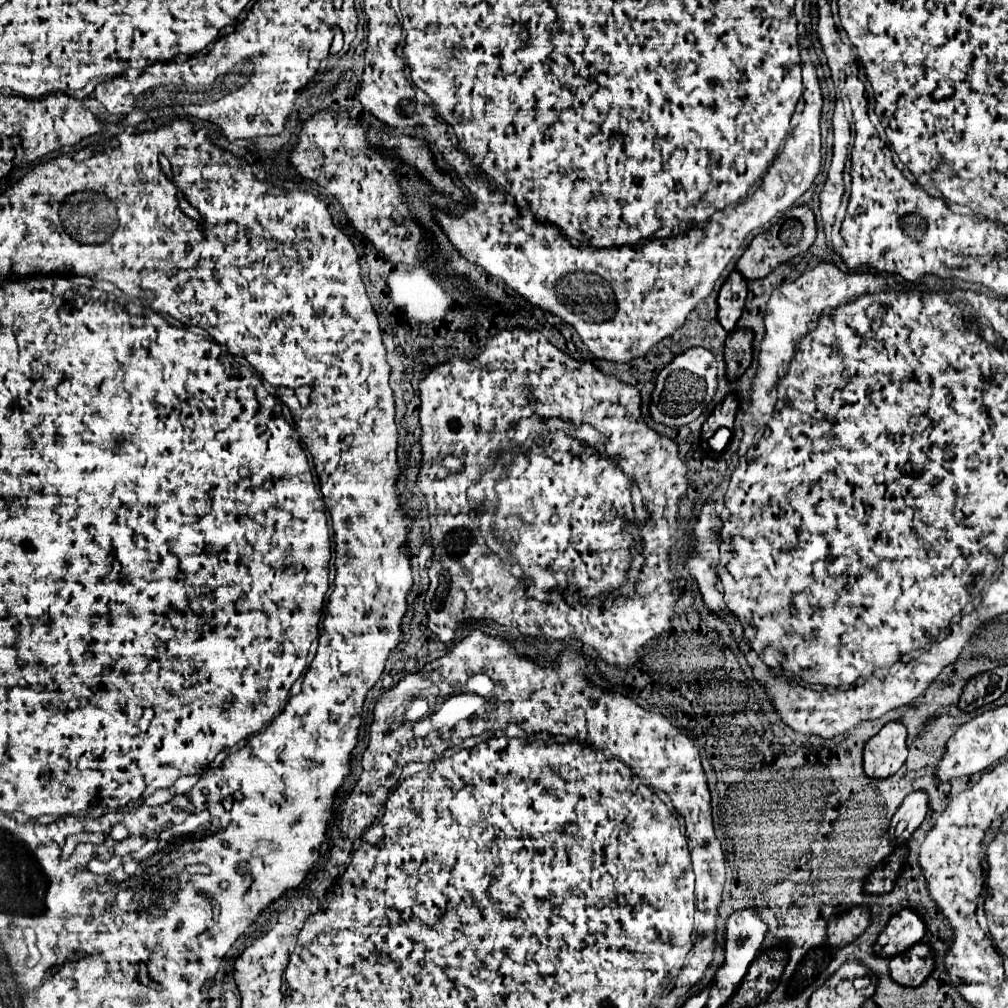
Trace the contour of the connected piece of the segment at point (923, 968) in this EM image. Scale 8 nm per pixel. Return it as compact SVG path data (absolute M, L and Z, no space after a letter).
M916 943L890 959L890 977L902 987L918 987L932 973L932 947Z

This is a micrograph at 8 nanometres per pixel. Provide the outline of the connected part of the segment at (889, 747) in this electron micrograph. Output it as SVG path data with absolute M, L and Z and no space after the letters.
M888 723L864 747L864 775L868 779L892 777L906 763L906 727Z

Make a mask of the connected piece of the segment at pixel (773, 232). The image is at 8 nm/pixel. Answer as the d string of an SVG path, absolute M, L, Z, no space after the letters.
M808 205L802 207L794 207L788 209L778 223L774 223L766 233L760 233L752 239L752 243L748 245L748 249L742 253L742 257L736 263L736 271L740 271L742 277L746 277L748 281L752 279L762 279L768 273L774 271L774 267L786 263L788 259L804 253L816 239L816 221L814 221L814 213Z

